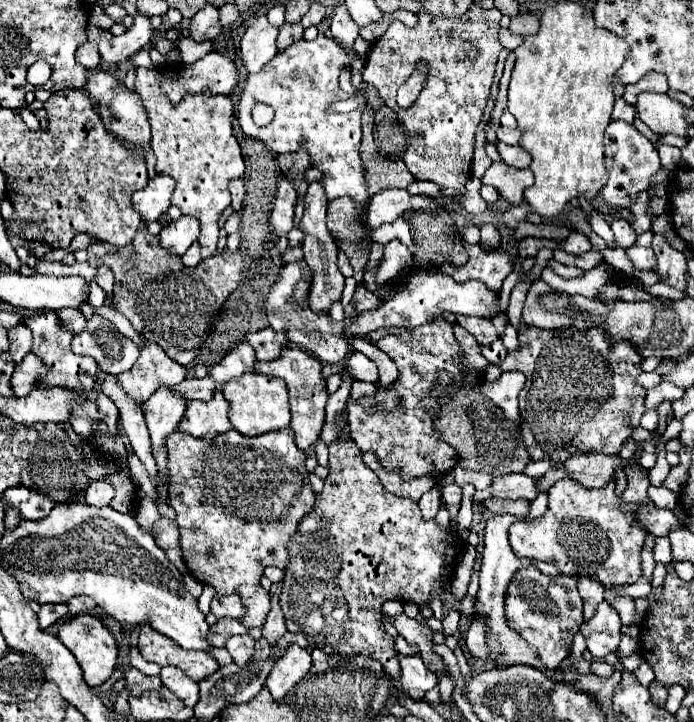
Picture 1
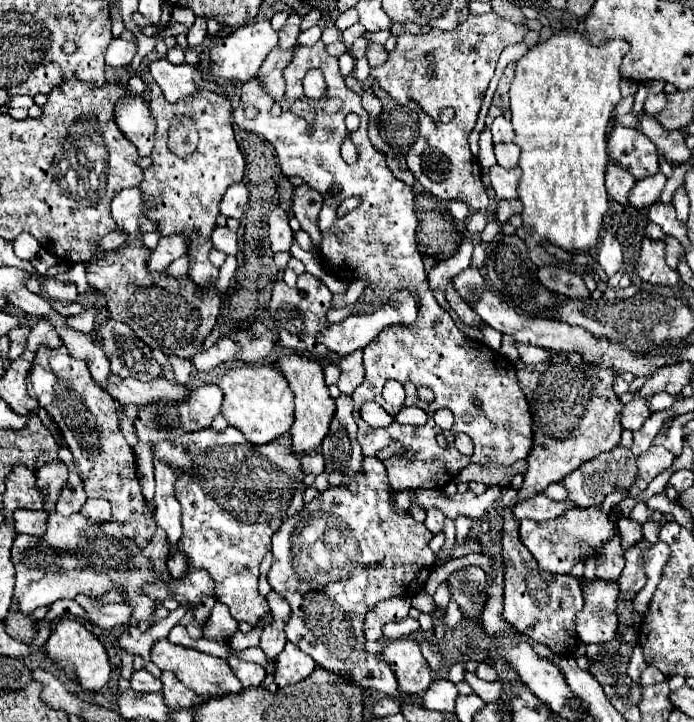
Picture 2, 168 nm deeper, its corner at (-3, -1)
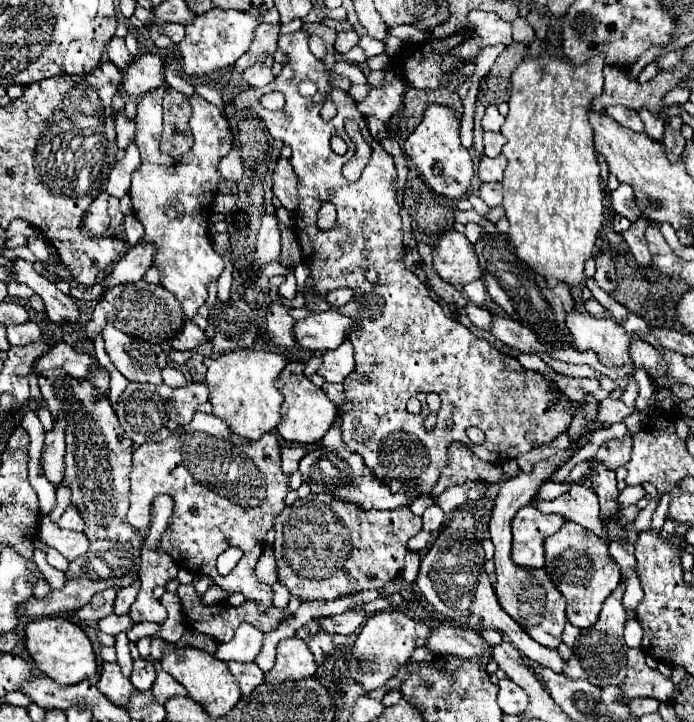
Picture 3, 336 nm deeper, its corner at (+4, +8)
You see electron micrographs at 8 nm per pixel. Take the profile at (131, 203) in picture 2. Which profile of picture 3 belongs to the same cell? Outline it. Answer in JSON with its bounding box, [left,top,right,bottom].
[84,191,110,235]

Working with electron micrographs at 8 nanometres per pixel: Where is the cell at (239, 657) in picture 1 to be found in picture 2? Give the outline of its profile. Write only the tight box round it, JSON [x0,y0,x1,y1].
[227,656,265,688]

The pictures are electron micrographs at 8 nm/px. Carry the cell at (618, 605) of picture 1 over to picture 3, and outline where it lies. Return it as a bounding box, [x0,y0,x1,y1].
[512,507,566,567]

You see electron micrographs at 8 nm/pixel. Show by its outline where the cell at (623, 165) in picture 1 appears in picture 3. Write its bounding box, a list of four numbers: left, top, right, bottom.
[606,105,644,133]

